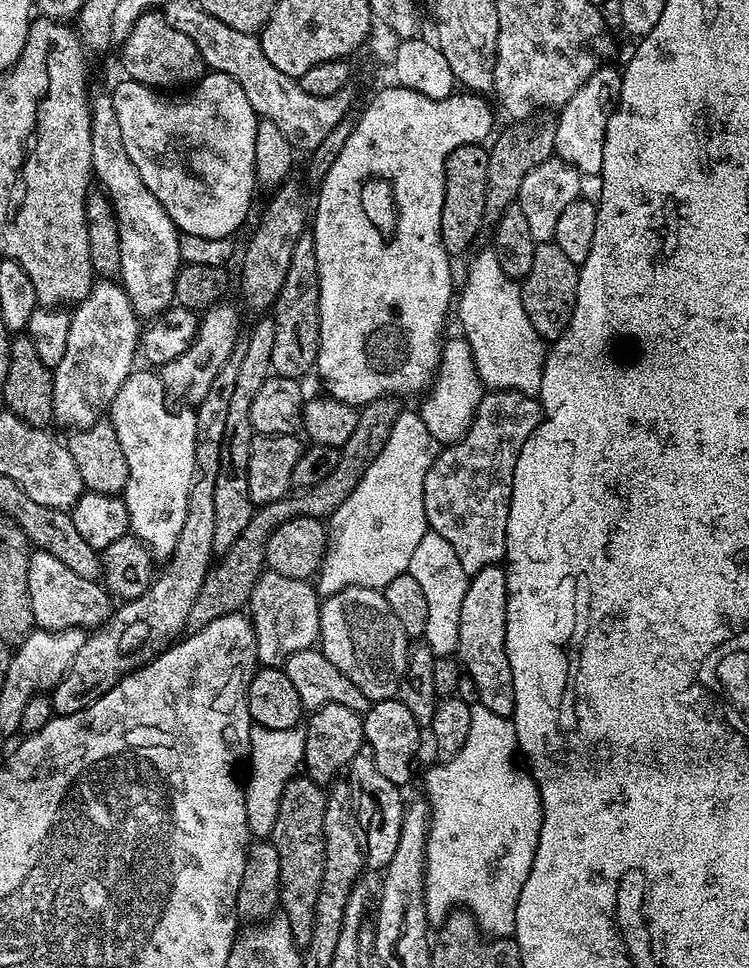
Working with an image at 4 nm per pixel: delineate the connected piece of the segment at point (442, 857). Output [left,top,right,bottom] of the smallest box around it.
[424,702,542,938]

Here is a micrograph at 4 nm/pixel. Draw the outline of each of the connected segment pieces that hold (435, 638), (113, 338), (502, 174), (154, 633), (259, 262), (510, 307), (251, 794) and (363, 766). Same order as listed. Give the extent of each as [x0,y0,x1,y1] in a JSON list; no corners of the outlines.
[[407,531,470,656],[52,278,142,430],[484,118,556,226],[50,347,244,716],[240,178,310,314],[458,251,545,393],[244,726,304,837],[346,744,406,869]]

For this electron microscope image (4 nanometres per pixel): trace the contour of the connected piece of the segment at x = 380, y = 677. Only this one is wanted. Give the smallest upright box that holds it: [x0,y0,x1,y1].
[318,587,409,701]

